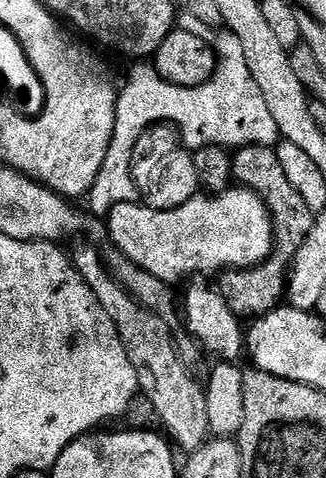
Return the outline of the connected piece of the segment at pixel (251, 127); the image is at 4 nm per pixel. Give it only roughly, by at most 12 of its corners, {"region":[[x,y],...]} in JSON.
{"region":[[246,59],[166,91],[188,113],[187,148],[274,147],[282,139]]}

